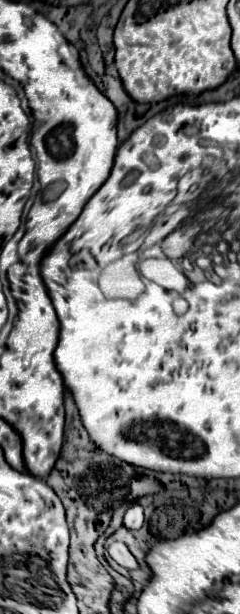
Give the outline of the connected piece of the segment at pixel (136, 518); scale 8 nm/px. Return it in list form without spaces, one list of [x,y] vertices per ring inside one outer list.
[[[131,505],[129,511],[125,513],[123,525],[127,529],[141,529],[141,525],[143,525],[143,507],[141,505]]]

